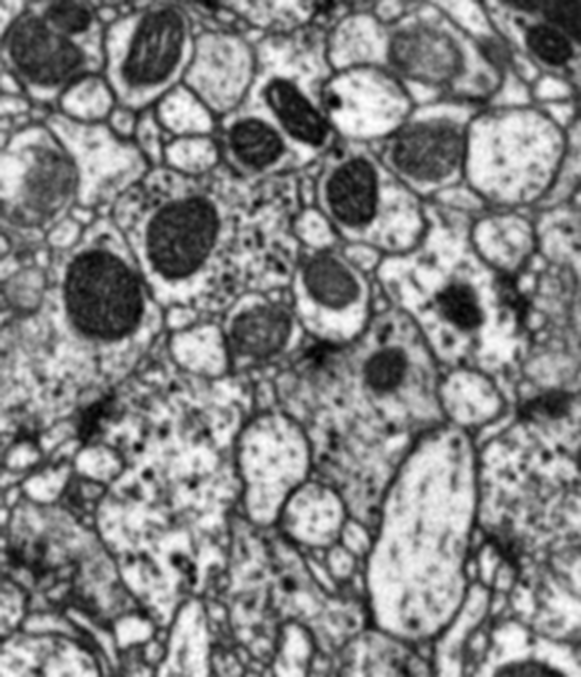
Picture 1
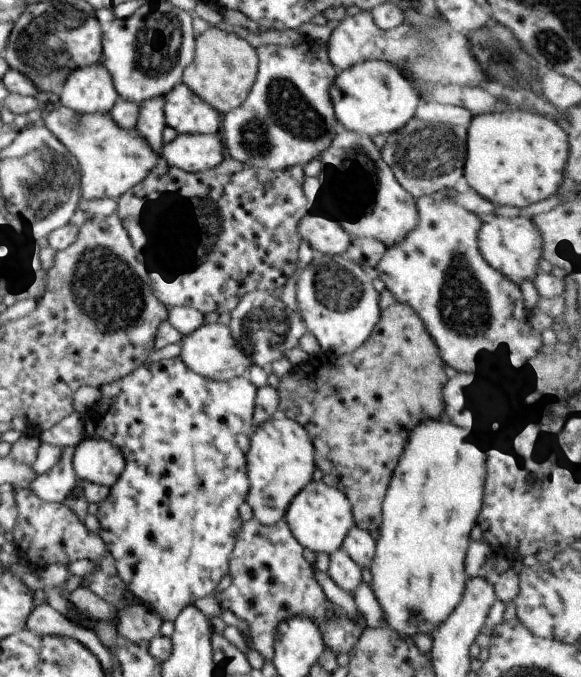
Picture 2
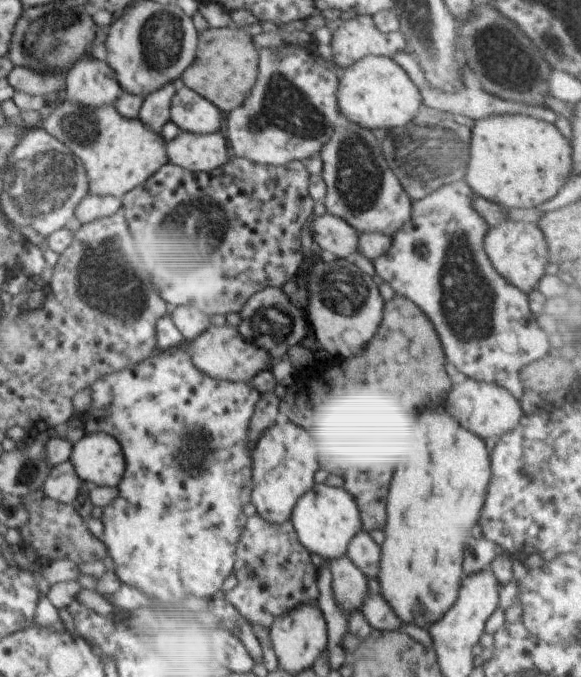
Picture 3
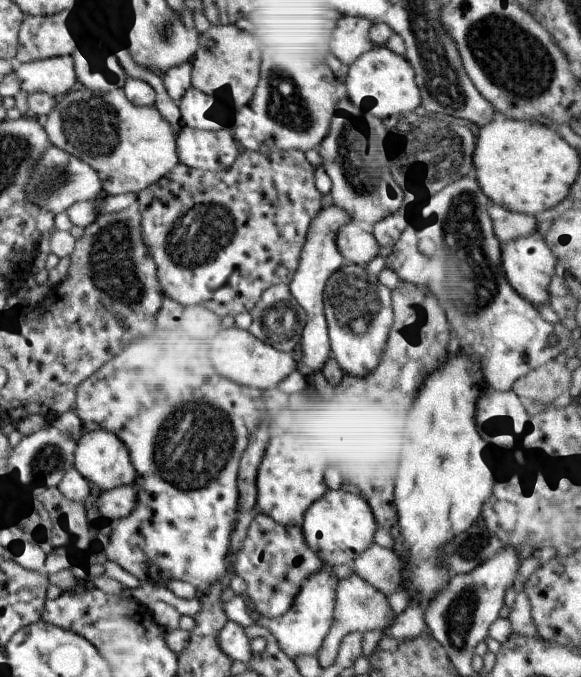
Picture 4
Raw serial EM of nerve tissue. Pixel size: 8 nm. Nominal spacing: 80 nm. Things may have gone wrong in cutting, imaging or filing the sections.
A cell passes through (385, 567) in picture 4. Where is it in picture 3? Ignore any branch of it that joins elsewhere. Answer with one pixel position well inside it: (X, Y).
(363, 551)

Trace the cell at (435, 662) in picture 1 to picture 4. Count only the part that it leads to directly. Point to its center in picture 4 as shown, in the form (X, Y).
(460, 617)

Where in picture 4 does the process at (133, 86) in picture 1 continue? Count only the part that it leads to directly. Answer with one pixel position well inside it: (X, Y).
(156, 37)

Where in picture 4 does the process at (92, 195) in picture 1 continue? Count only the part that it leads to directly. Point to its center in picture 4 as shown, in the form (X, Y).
(131, 147)

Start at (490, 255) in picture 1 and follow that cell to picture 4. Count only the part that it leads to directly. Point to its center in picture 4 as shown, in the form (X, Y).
(530, 266)

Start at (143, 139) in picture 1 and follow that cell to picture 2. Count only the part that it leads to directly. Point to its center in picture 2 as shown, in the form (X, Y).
(152, 121)

